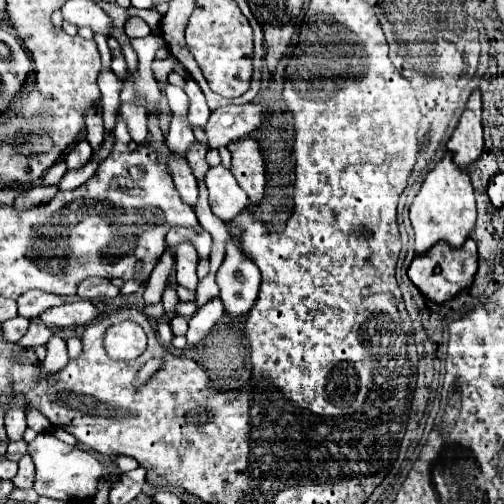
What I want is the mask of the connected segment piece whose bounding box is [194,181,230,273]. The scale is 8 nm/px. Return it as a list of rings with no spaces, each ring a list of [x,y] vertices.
[[[198,181],[198,189],[200,189],[200,195],[198,195],[198,205],[194,207],[194,211],[196,211],[196,217],[198,217],[200,225],[214,239],[212,253],[210,253],[210,273],[216,273],[218,265],[224,261],[224,251],[226,251],[226,241],[228,241],[230,231],[218,217],[212,215],[210,205],[208,205],[208,191],[206,191],[204,181]]]

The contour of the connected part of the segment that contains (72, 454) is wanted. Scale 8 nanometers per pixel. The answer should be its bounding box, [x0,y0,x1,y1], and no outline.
[27,433,108,501]

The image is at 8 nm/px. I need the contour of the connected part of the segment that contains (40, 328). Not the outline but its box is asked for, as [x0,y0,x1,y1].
[24,322,52,347]

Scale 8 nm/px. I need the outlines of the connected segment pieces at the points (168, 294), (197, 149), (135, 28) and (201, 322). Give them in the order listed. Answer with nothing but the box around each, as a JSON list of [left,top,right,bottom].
[[162,287,178,317],[186,141,208,179],[124,17,151,38],[186,297,224,343]]

